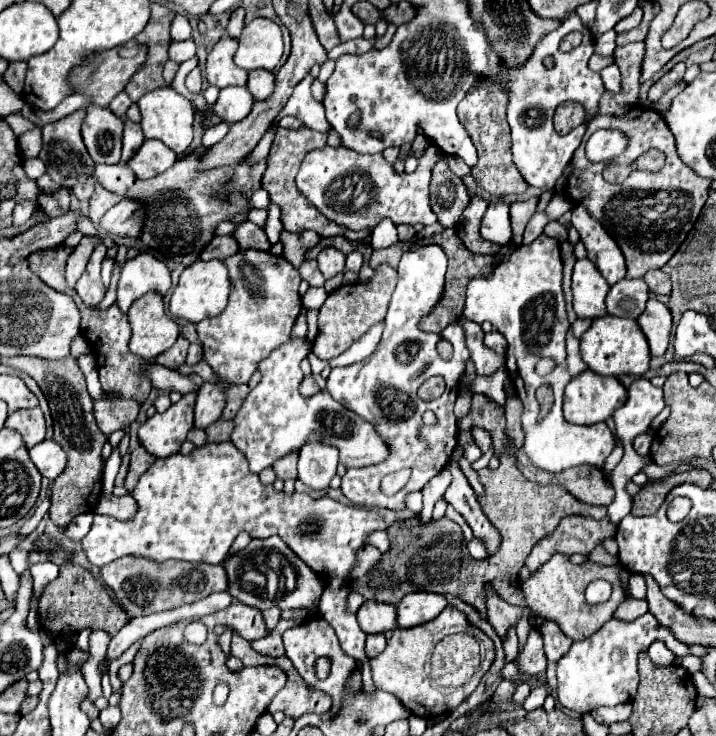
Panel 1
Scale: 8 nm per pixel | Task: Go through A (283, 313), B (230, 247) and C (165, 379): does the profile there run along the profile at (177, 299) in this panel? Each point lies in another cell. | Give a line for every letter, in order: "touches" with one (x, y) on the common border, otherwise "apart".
A: touches (227, 298)
B: touches (210, 259)
C: apart

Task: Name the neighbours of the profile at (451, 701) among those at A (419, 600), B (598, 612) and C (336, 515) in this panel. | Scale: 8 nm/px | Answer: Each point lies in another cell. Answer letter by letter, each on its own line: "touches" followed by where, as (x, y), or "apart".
A: touches (422, 623)
B: apart
C: touches (371, 674)

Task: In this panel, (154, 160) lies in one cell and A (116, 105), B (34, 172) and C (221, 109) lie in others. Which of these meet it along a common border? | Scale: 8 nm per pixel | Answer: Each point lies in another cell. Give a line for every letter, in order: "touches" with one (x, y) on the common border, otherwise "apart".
A: apart
B: apart
C: apart

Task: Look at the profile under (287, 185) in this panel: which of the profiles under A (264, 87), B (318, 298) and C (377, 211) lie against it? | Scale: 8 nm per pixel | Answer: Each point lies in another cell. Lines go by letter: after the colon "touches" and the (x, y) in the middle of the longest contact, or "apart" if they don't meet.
A: apart
B: apart
C: touches (307, 198)

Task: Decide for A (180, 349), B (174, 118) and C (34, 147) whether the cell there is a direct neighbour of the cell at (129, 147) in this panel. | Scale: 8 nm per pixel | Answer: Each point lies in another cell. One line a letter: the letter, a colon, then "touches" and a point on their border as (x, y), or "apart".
A: apart
B: touches (142, 131)
C: apart

